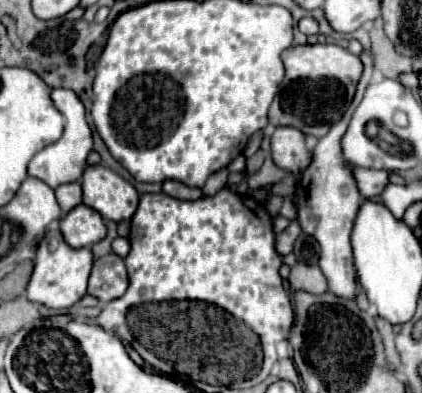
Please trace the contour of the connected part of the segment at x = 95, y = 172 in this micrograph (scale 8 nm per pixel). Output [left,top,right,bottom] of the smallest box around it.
[81,165,139,219]

